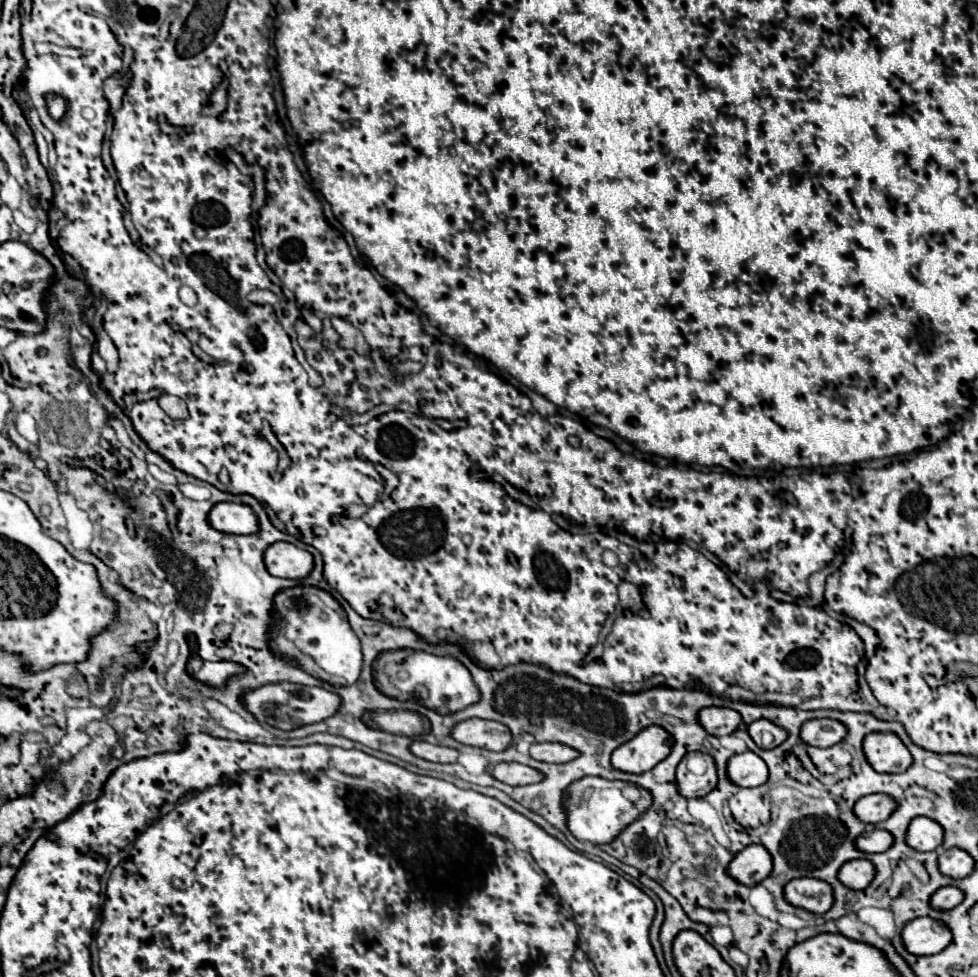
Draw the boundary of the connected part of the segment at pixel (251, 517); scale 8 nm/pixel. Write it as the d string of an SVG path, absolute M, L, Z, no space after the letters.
M216 503L208 513L208 523L216 531L234 535L252 535L258 529L258 521L252 509L236 503Z

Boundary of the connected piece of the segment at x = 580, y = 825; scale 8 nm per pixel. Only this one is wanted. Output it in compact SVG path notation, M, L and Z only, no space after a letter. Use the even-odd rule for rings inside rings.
M582 777L570 783L562 797L562 809L566 813L566 825L570 833L580 841L590 841L596 845L612 841L616 833L624 829L624 825L630 825L650 805L652 797L646 789L636 789L624 781L608 781L602 777ZM630 789L634 789L634 793L638 791L638 795L630 795Z

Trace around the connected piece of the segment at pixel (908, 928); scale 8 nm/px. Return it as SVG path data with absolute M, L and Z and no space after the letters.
M918 917L908 921L902 929L902 943L912 955L936 955L940 953L948 941L952 941L952 933L940 925L940 921L930 917Z

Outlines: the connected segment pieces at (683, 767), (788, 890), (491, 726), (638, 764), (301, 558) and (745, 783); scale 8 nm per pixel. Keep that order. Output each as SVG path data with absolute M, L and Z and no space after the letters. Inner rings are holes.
M688 753L676 767L676 785L678 793L686 799L698 799L710 793L716 787L716 767L712 757L704 753ZM696 765L702 769L700 773L694 773Z
M800 877L784 885L784 899L794 907L802 907L810 913L822 915L832 905L832 889L828 889L824 881L812 881L810 877Z
M486 719L460 721L452 727L450 737L462 745L480 747L486 751L504 751L512 741L506 725L500 725L498 721L486 721Z
M652 725L638 733L632 741L626 741L612 753L612 767L624 773L644 773L668 757L672 739L664 729Z
M272 543L264 551L264 565L270 575L304 579L312 571L312 555L292 543Z
M746 751L728 759L726 775L738 787L758 787L768 781L768 767L756 753Z

